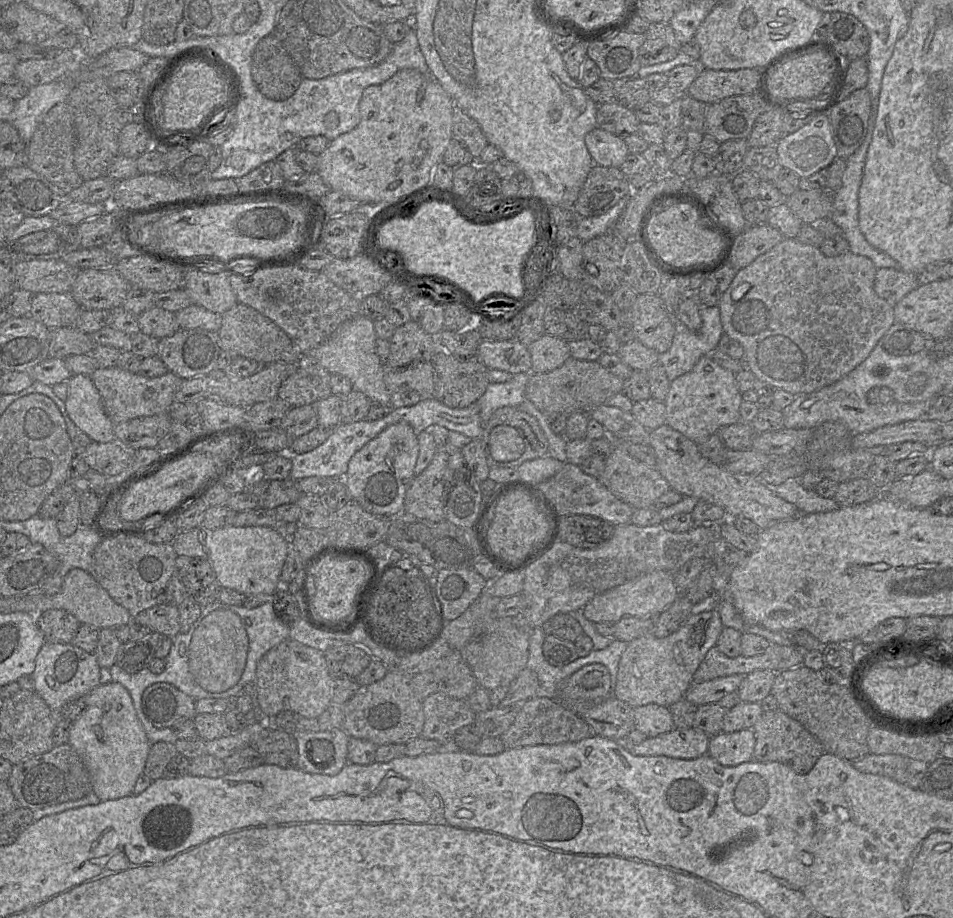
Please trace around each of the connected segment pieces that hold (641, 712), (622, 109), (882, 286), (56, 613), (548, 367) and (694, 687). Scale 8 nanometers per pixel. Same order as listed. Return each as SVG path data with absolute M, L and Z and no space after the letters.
M647 704L634 707L635 730L648 738L670 732L675 728L672 715L665 706Z
M616 101L598 104L596 122L598 127L621 138L635 134L640 124L633 110Z
M878 268L874 289L881 298L895 305L920 284L920 277L914 273L894 268Z
M48 609L35 614L36 623L45 643L72 643L81 623L63 609Z
M544 334L528 345L531 355L531 372L549 372L560 367L569 357L569 343L561 337Z
M734 674L701 683L691 683L683 698L697 706L717 703L726 694L737 692L744 676L742 674Z

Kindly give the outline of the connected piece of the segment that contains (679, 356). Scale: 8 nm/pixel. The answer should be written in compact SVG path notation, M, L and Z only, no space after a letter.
M719 305L702 307L701 318L702 327L699 332L679 328L671 348L659 354L658 364L665 368L671 382L691 371L701 357L710 355L718 348L724 334Z

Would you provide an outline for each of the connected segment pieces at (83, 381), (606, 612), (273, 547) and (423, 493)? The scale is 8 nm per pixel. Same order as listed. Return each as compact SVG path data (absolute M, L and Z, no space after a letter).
M72 375L67 383L65 407L69 418L91 441L112 441L115 438L114 424L104 410L102 398L91 377Z
M661 570L640 576L596 595L582 609L583 615L593 623L616 623L624 617L655 617L670 606L680 592L673 574Z
M227 525L206 530L207 558L222 587L244 595L273 596L281 586L281 571L290 539L277 528Z
M436 451L425 470L415 475L404 498L403 512L431 522L445 520L444 487L450 451Z

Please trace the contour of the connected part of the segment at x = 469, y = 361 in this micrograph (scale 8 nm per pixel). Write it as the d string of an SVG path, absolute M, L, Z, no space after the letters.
M440 349L432 364L433 397L451 408L477 402L490 383L489 369L477 358L458 358Z

